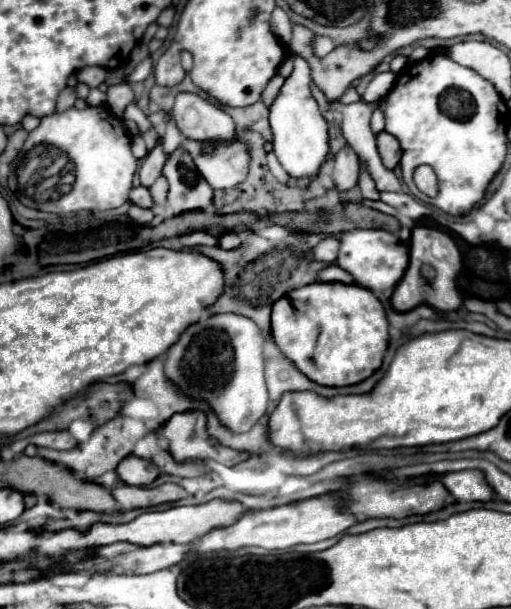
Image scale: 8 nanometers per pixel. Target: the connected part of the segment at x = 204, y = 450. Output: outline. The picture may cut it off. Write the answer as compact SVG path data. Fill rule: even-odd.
M183 411L183 413L175 413L171 419L167 419L157 431L159 437L169 441L169 453L173 457L175 463L189 463L189 461L203 461L203 459L213 459L225 465L237 465L241 461L245 461L251 453L249 451L235 451L231 447L221 445L215 437L209 435L207 431L207 415L203 411Z

